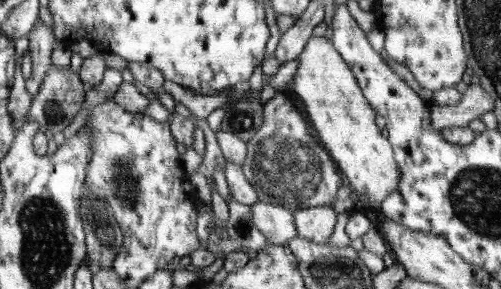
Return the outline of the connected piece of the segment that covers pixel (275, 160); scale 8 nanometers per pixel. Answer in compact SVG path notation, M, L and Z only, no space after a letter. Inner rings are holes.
M281 92L263 104L263 125L259 132L246 143L247 156L242 169L255 189L258 199L277 204L291 212L307 207L328 206L335 199L337 189L343 183L342 173L339 173L339 169L333 165L328 150L313 139L311 127L303 117L303 113L293 105L293 101L281 97Z

